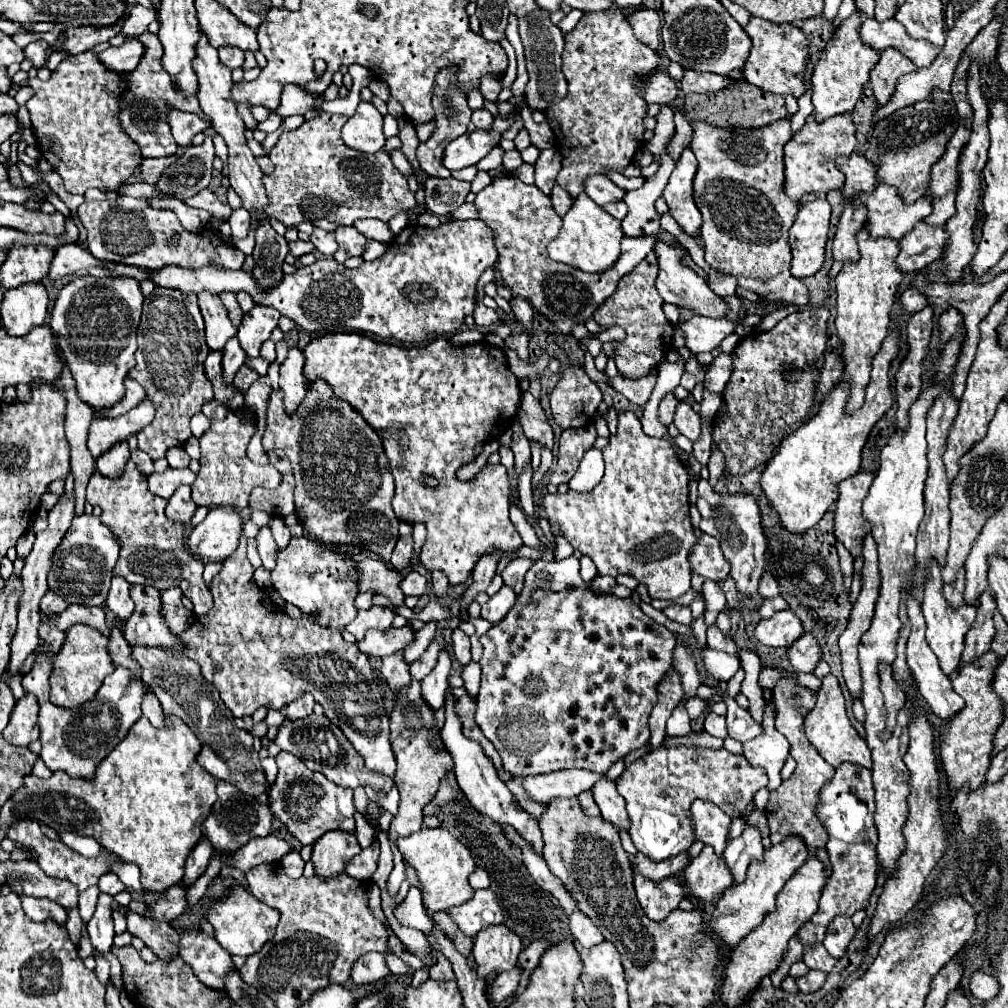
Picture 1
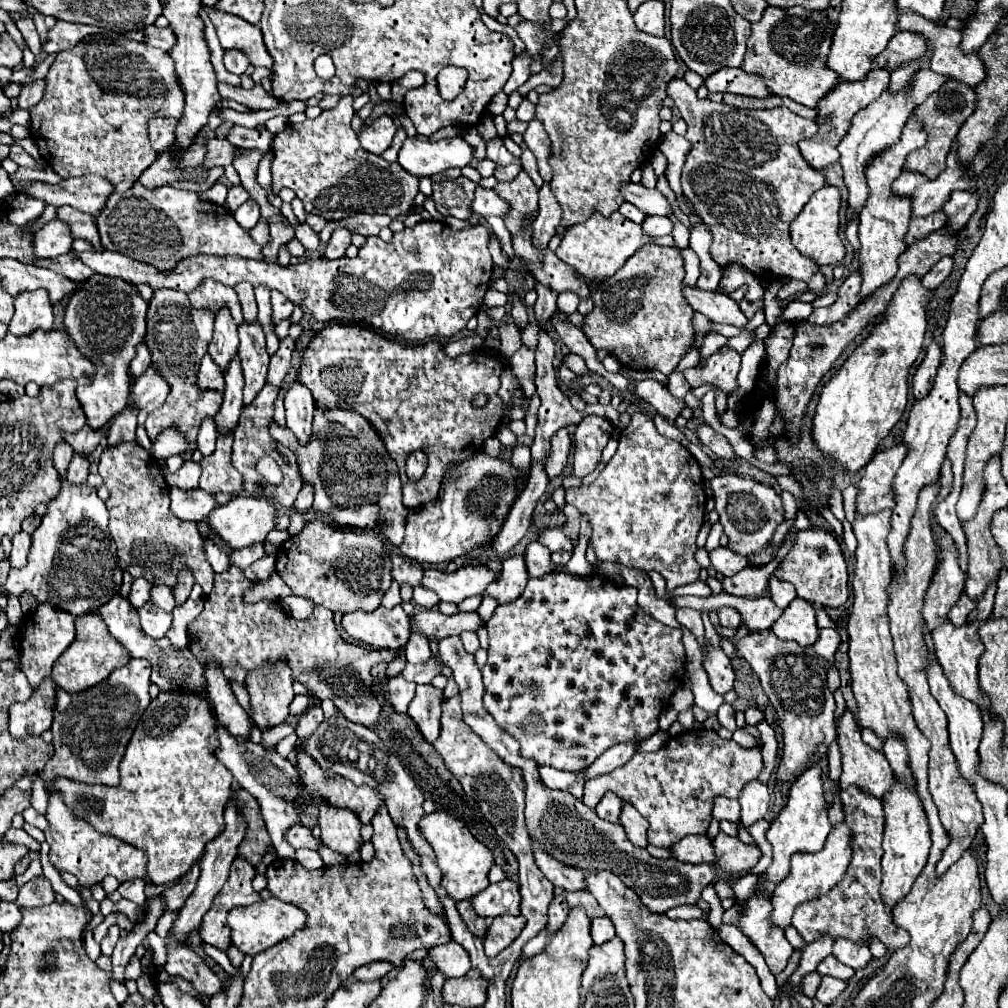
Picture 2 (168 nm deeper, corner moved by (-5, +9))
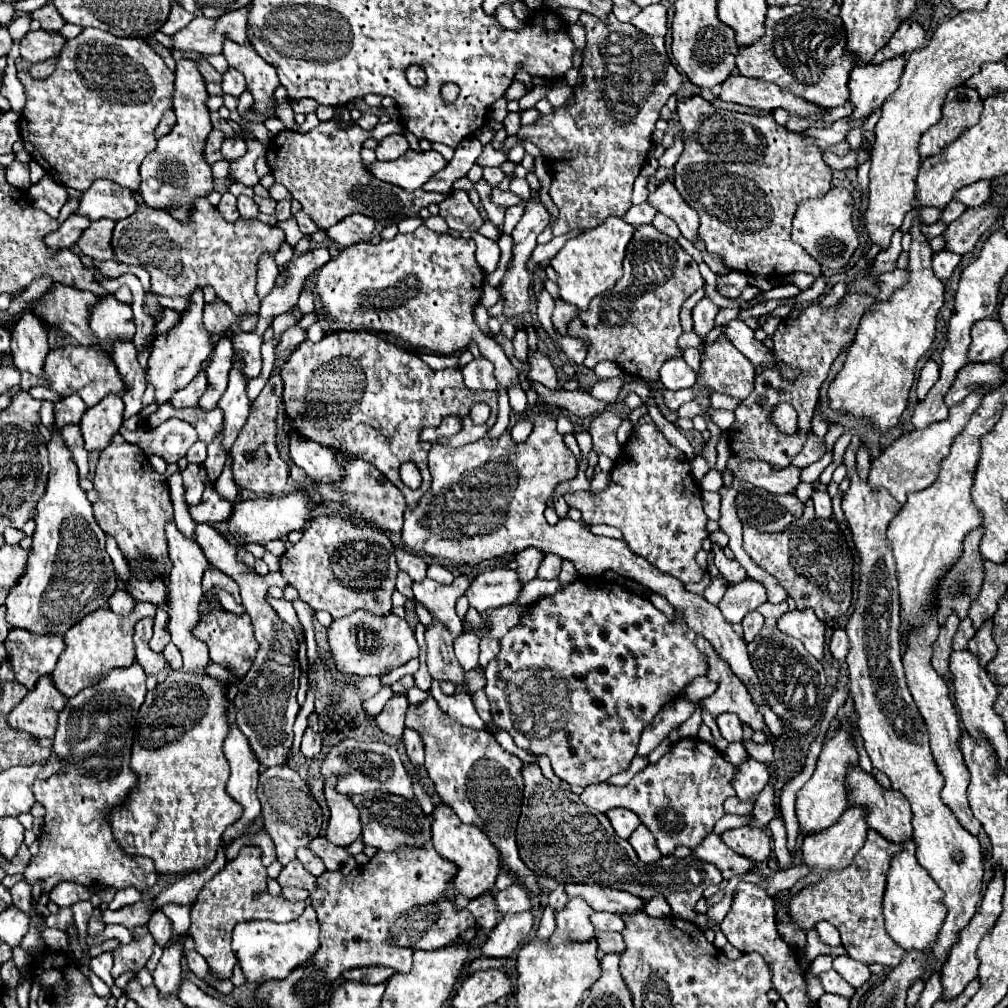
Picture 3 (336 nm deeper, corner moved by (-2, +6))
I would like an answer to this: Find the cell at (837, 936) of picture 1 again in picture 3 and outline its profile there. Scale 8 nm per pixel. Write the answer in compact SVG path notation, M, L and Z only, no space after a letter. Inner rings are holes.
M847 954L833 958L833 970L837 970L855 988L863 986L871 976L871 970L869 970L867 964L859 962L859 960L855 960L855 958L847 956Z

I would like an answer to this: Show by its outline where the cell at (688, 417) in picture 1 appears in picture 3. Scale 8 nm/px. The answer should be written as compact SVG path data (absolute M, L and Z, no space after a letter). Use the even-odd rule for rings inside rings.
M731 454L727 466L731 468L733 478L757 488L765 488L773 494L795 492L799 484L799 468L795 468L793 464L789 464L787 468L771 468L771 464L767 464L765 460L743 460L737 454Z

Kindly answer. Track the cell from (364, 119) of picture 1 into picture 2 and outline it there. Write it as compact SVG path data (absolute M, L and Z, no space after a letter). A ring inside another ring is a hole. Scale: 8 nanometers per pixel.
M382 115L380 119L376 119L374 125L362 127L358 139L360 139L362 147L364 147L368 153L380 155L380 153L384 153L384 151L392 145L394 133L396 133L394 121L392 121L388 115Z

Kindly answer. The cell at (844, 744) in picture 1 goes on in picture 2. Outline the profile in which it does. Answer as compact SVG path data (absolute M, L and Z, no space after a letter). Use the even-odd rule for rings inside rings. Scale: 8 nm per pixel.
M846 711L842 715L842 719L836 725L838 731L838 743L840 743L840 751L842 751L842 777L840 777L840 789L848 789L850 785L856 785L858 789L862 789L864 793L882 799L886 791L890 791L890 787L894 785L896 777L894 771L890 769L886 757L878 751L874 751L872 747L868 747L862 737L860 737L860 729L854 721L854 715L850 711Z

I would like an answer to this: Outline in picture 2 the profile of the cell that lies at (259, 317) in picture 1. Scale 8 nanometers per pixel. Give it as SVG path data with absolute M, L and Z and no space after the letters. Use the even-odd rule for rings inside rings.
M242 323L238 327L240 335L240 365L242 365L242 375L244 375L244 405L250 405L258 391L266 383L266 373L268 373L268 363L270 355L266 351L266 341L264 341L264 331L258 323Z

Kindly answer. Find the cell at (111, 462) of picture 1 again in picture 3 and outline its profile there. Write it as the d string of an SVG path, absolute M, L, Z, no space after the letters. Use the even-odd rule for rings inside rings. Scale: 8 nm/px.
M131 340L117 342L113 348L113 362L119 370L119 376L125 384L125 390L121 392L121 398L125 402L125 420L139 414L141 410L141 398L147 386L147 380L143 376L143 368L137 362L137 352Z

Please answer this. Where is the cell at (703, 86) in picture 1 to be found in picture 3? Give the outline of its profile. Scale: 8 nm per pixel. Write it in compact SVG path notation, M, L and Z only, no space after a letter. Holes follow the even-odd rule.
M731 74L721 84L719 98L725 102L753 106L759 110L775 110L781 106L787 108L789 114L799 114L799 116L811 116L823 112L823 108L815 104L807 104L805 100L799 100L799 96L791 96L791 92L783 92L775 84L757 78L747 78L741 74Z

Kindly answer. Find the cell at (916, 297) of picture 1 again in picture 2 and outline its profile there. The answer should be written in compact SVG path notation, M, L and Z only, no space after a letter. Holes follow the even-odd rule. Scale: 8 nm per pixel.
M942 257L924 277L922 277L922 283L928 287L928 289L936 289L942 285L942 281L950 275L952 271L952 257Z

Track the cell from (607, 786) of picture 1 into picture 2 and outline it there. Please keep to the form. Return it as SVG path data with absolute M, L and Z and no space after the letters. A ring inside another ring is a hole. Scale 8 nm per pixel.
M630 803L624 805L622 821L620 821L620 823L622 823L628 839L630 839L634 845L638 845L638 847L648 847L648 837L646 837L646 833L648 833L648 821L646 821Z

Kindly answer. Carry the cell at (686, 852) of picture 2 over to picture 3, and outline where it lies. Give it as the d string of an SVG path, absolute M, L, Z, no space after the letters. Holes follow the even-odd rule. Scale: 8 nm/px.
M711 832L709 836L705 836L705 840L697 848L693 848L693 856L697 860L715 864L721 870L723 878L727 878L727 880L731 876L735 876L735 874L749 872L751 866L753 866L753 862L749 862L747 858L735 854L731 848L727 848L723 844L723 840L715 832Z

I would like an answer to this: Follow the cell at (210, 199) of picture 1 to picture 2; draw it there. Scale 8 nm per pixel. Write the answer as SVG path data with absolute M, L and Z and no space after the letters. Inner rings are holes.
M234 185L234 187L230 187L230 193L228 193L228 199L226 199L224 207L226 207L230 213L234 213L234 211L238 209L238 205L244 203L248 197L250 197L250 193L248 193L242 185Z

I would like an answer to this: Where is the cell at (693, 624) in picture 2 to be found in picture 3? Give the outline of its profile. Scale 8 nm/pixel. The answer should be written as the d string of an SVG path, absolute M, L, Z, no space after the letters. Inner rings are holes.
M703 636L695 638L695 646L707 656L707 678L715 682L719 688L713 696L703 700L703 708L717 718L723 712L733 712L739 716L741 722L747 722L753 730L763 730L765 722L763 716L751 702L751 696L745 684L731 672L731 666L723 662L723 658L715 652L711 642Z

